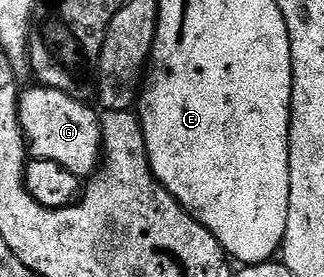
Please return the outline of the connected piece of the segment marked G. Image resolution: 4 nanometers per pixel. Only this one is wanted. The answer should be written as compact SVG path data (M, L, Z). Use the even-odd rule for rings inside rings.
M34 87L18 94L17 112L23 129L26 148L34 159L49 159L49 163L61 163L69 167L73 175L90 178L101 164L103 132L99 126L101 117L94 113L88 102L78 101L56 89Z

